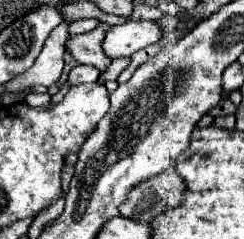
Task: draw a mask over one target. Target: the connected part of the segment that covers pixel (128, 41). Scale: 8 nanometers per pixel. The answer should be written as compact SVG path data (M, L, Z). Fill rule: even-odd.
M127 21L109 27L103 39L103 51L109 59L131 57L135 51L145 49L161 39L163 29L155 21Z

